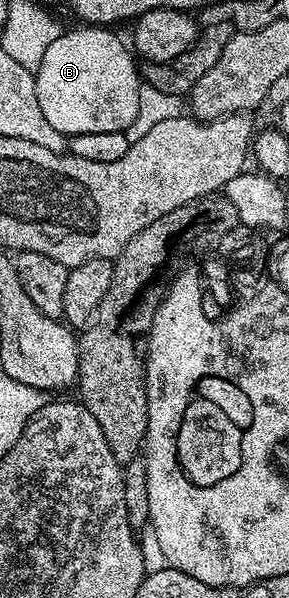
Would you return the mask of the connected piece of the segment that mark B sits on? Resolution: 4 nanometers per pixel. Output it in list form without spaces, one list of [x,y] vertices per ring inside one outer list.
[[[89,24],[79,27],[79,30],[63,29],[62,34],[52,40],[48,52],[44,52],[44,60],[37,63],[36,81],[40,108],[48,124],[52,124],[56,132],[67,136],[84,132],[125,132],[136,120],[139,111],[140,90],[144,85],[139,63],[131,47],[127,43],[125,46],[113,34],[113,29]]]

